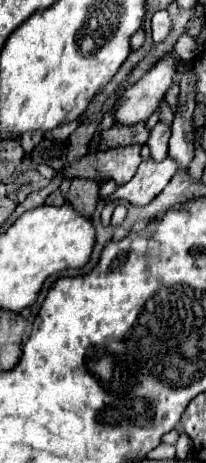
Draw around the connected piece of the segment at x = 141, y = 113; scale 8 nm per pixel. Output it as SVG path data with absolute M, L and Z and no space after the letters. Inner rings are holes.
M168 52L158 58L144 76L124 92L122 100L116 108L116 122L118 124L136 124L148 120L150 114L164 102L168 88L178 74L178 58Z

